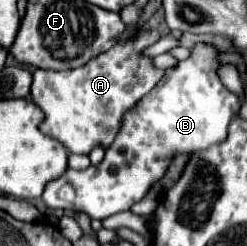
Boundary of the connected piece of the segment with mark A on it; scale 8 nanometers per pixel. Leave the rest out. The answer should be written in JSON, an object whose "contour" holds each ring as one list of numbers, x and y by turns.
{"contour":[[139,29,125,43,97,55,97,59,91,59,83,67,69,71,37,69,33,73,29,97,45,115,39,125,41,133,59,139,71,153,89,155,99,143,109,147,121,127,121,115,129,111,129,107,135,107,135,103,147,95,163,75,163,71,153,69,149,57,141,55,141,51,157,39,157,31]]}

